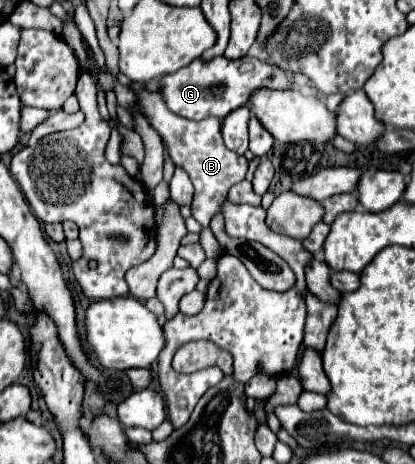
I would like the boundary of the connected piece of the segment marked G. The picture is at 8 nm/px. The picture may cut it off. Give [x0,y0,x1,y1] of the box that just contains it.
[159,57,291,119]

